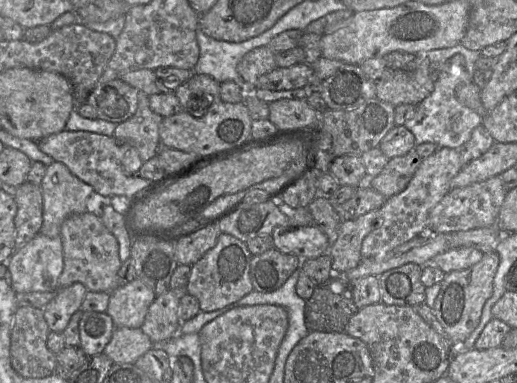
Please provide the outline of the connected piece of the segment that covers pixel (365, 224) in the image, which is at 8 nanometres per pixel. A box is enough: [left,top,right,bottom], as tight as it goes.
[329,210,377,274]

